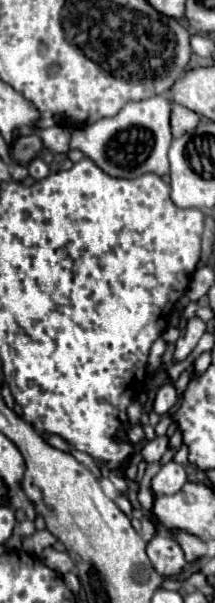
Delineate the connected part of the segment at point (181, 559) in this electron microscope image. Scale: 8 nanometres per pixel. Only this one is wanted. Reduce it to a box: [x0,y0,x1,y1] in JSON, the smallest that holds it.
[147,532,187,576]

